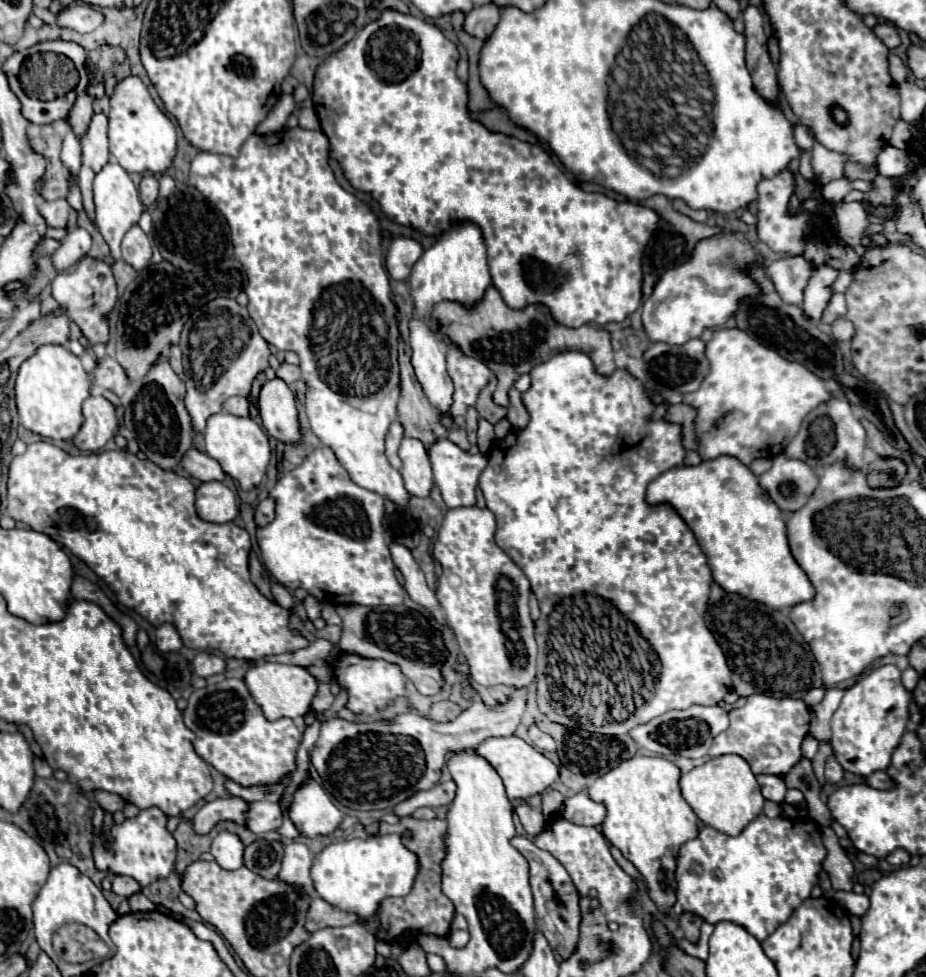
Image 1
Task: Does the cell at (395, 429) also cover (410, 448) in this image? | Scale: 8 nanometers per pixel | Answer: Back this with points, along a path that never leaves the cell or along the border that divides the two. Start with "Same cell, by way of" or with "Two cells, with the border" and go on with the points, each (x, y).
Two cells, with the border (400, 471), (403, 464), (401, 458), (399, 457), (398, 450), (404, 436)

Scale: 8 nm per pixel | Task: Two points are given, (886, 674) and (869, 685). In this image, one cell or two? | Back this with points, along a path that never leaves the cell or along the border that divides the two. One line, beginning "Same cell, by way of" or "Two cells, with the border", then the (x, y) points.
Same cell, by way of (870, 683)

